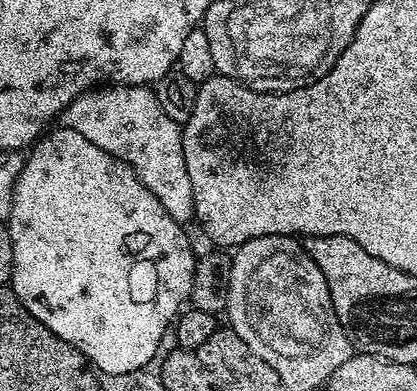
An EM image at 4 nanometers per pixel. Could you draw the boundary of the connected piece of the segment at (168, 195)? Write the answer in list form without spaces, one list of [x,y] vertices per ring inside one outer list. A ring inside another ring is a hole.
[[[103,85],[93,91],[85,91],[62,110],[60,123],[61,126],[76,129],[76,133],[88,137],[92,145],[100,145],[104,153],[112,153],[112,157],[127,163],[136,173],[138,180],[154,194],[160,205],[164,205],[164,209],[168,209],[168,213],[177,223],[186,225],[194,219],[192,181],[188,181],[188,169],[184,165],[182,127],[176,121],[172,121],[172,117],[168,117],[164,109],[160,109],[160,101],[156,101],[154,92],[149,86]]]

